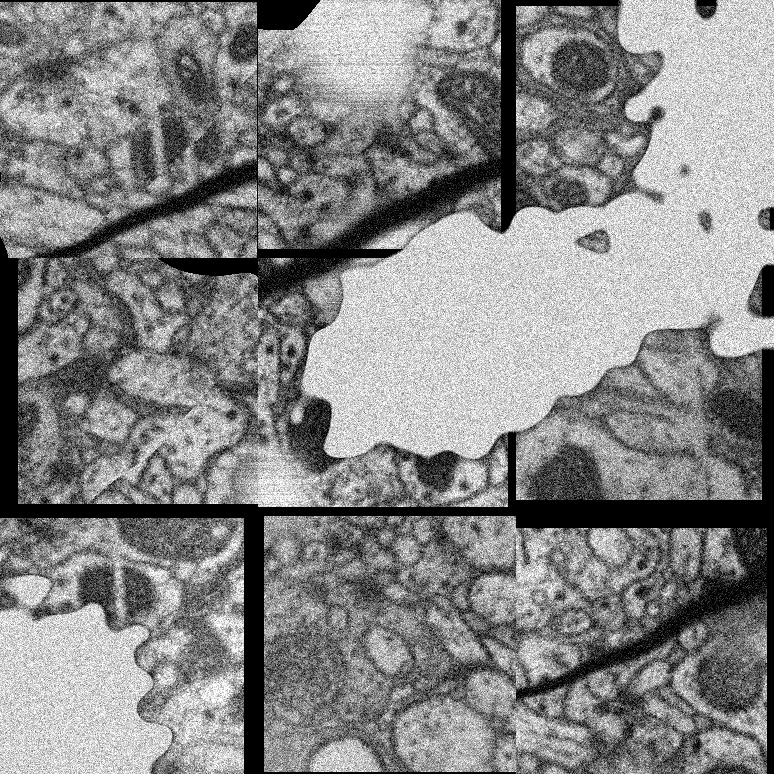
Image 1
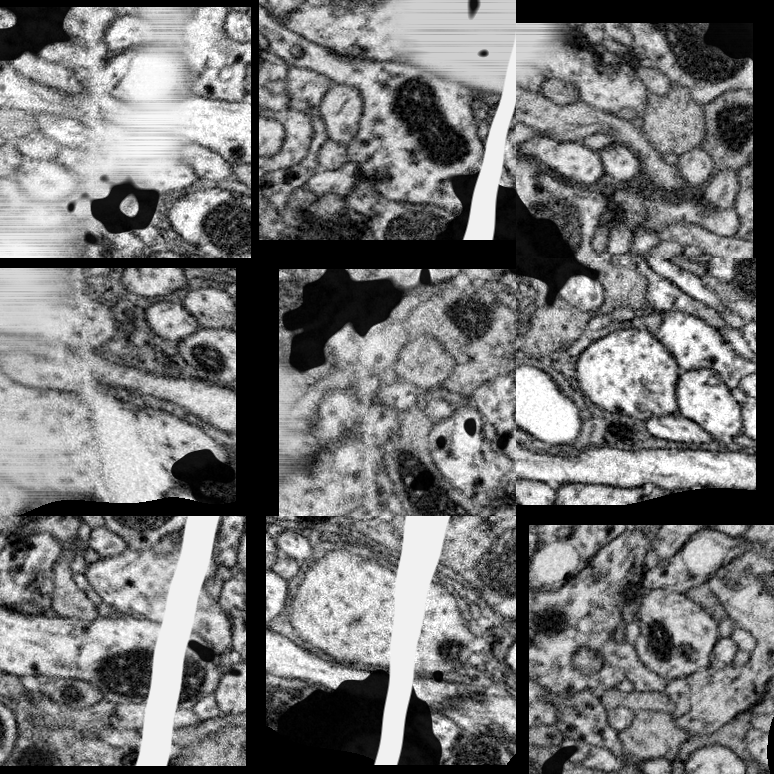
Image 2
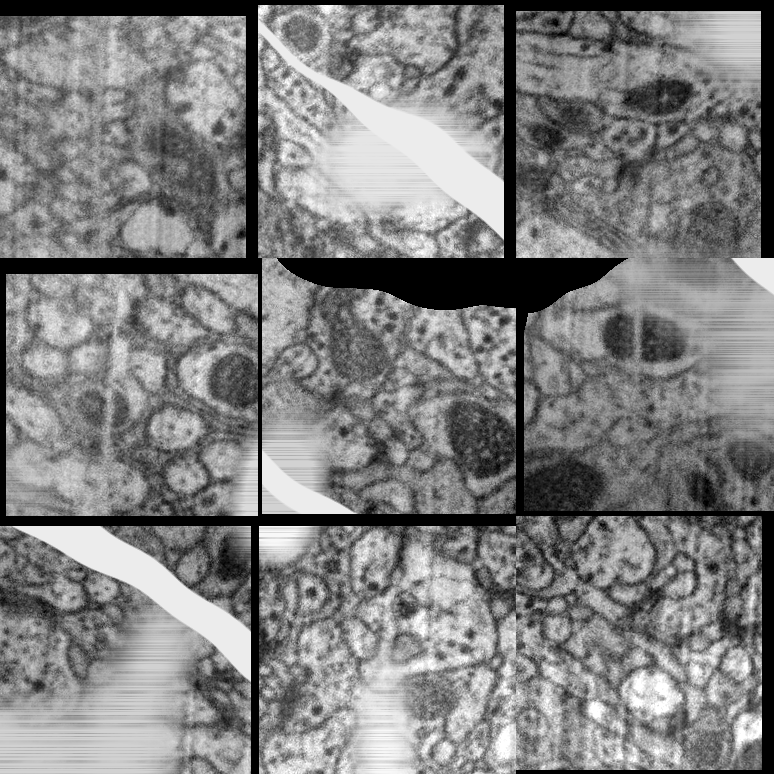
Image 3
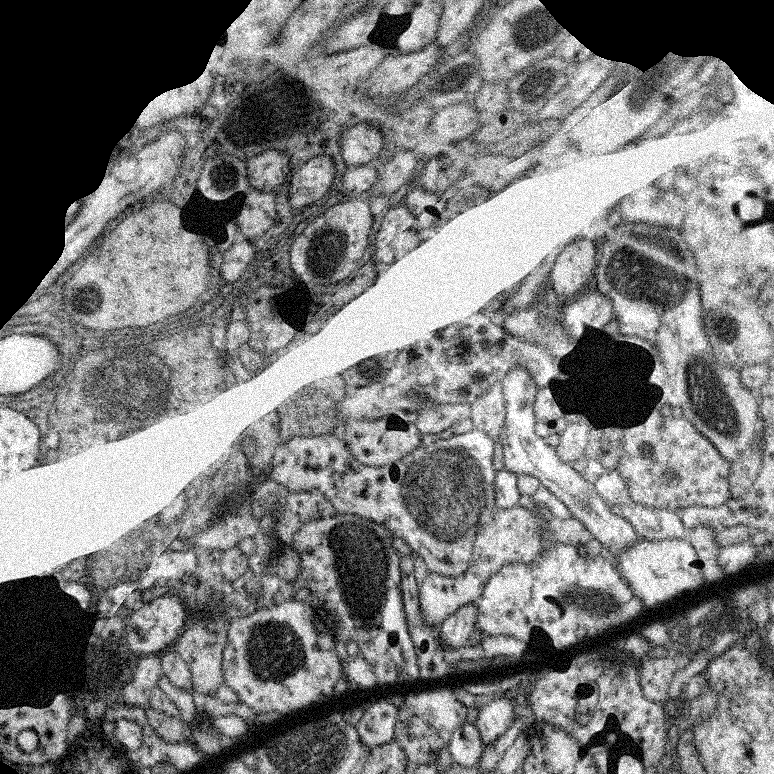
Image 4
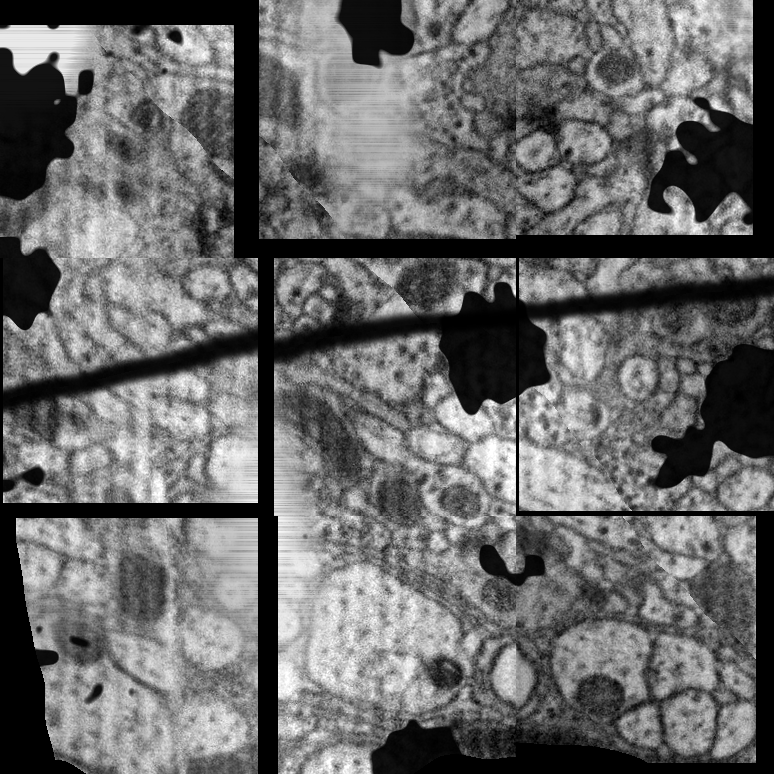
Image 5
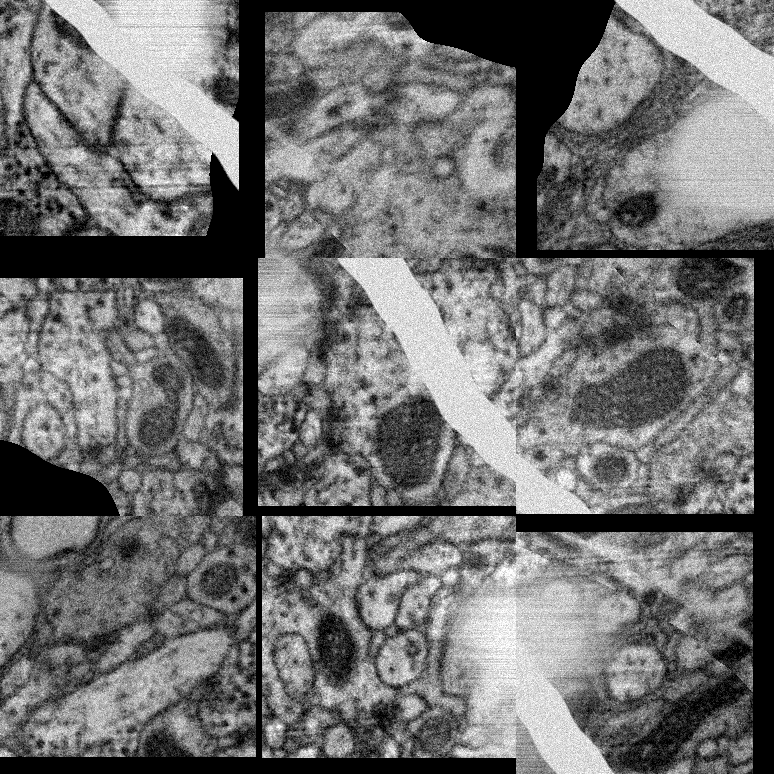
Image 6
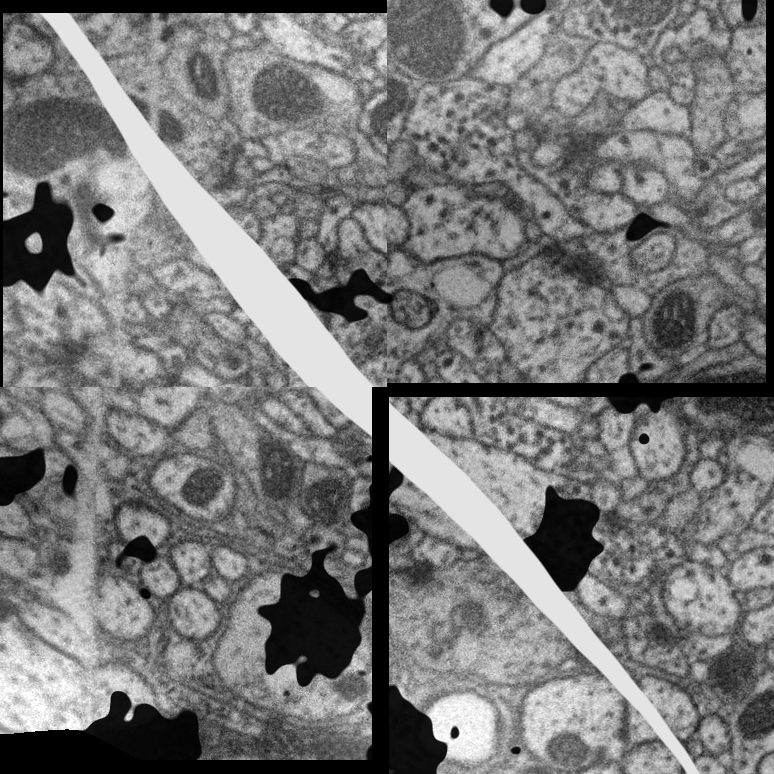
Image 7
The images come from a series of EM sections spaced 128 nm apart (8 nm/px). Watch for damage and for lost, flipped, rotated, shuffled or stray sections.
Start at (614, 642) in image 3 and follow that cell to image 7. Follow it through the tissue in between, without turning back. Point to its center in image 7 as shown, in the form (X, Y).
(653, 504)

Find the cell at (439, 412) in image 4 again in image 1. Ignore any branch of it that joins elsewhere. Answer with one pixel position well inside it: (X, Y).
(654, 703)

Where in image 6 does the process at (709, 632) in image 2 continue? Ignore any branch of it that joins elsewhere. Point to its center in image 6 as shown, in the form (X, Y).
(148, 319)

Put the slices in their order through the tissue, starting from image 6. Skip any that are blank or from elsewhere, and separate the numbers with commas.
6, 5, 7, 3, 2, 1, 4

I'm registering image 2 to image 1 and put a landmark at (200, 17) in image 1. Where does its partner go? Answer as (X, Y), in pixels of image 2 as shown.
(414, 394)

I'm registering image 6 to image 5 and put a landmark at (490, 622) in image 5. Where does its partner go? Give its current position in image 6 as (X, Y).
(113, 520)

